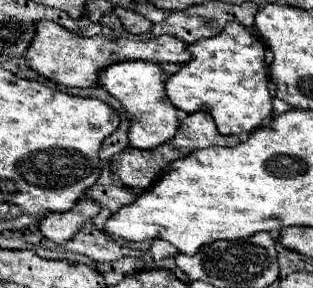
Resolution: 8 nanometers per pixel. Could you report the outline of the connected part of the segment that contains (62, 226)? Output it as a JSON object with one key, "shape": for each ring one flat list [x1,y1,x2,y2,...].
{"shape":[[80,199,80,203,76,203,76,207,72,207,72,211,66,211,66,213,54,213,52,211,52,213,48,213,38,223,38,229,48,241,62,245,68,239,72,239,72,235,76,235,76,231,80,231,80,227,86,221,96,217,98,211,100,211,100,207,96,203,92,203,90,199]]}

